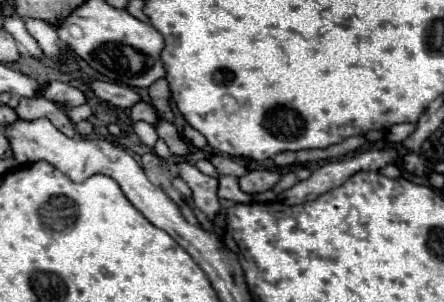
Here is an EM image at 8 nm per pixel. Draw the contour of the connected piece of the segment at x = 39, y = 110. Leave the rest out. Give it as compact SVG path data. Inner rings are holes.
M34 96L34 98L22 98L20 104L16 106L16 114L22 120L36 120L36 118L48 118L60 132L64 132L66 136L74 138L74 124L70 122L70 118L60 112L60 108L46 100L44 96Z

